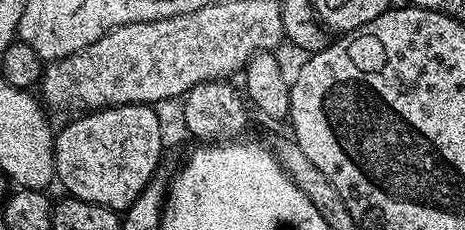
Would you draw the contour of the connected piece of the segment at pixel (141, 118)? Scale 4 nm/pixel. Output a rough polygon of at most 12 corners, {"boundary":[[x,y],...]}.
{"boundary":[[147,103],[71,121],[55,175],[76,201],[126,211],[165,153]]}

